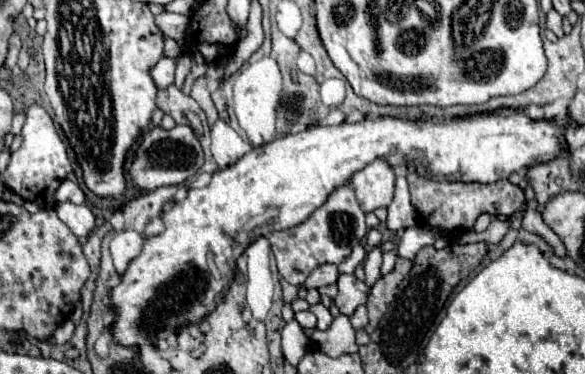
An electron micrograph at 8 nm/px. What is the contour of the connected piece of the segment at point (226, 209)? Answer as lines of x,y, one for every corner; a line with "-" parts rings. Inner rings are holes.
501,114
501,116
481,116
481,118
453,118
443,122
411,122
397,118
365,118
355,124
339,126
309,126
299,134
287,134
275,138
273,142
253,148
235,164
217,170
211,184
205,188
189,188
187,198
173,202
163,210
161,220
165,230
155,236
147,236
143,242
143,252
133,258
127,270
121,274
121,282
111,290
111,310
115,320
111,324
113,340
125,348
139,348
143,342
157,346
161,338
167,340
169,326
173,322
173,332
177,334
183,326
199,324
209,312
223,300
223,288
215,286
215,280
207,266
207,250
213,250
217,258
235,260
239,252
249,246
259,236
269,236
275,230
285,230
307,220
313,210
317,210
331,190
345,184
353,172
361,170
377,156
387,158
397,166
417,166
419,174
435,180
463,180
463,182
497,182
509,178
513,172
531,168
535,162
547,162
561,154
565,142
565,128
553,120
533,122
525,114

